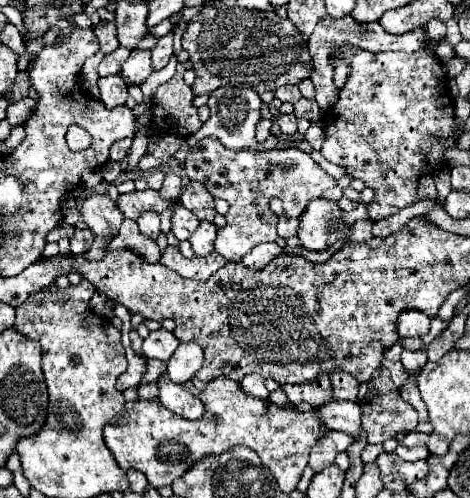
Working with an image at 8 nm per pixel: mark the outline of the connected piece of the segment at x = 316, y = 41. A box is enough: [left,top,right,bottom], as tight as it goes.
[309,16,423,68]

